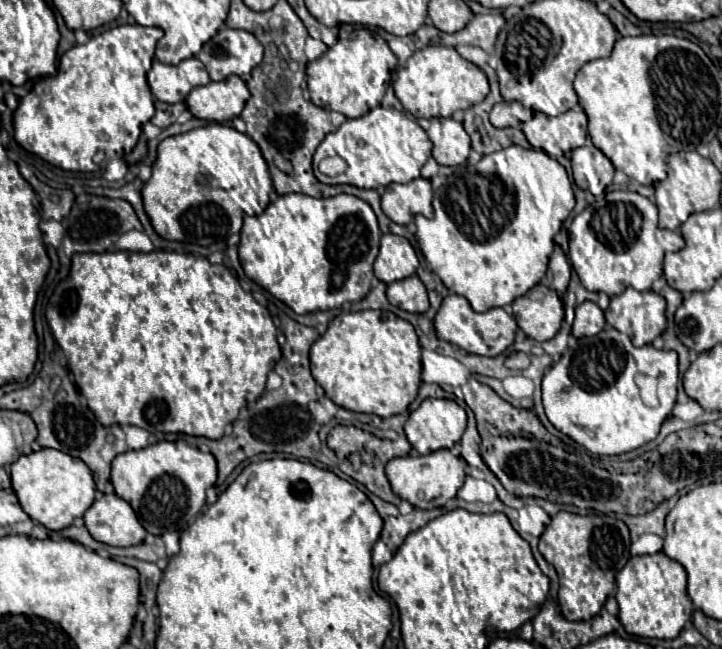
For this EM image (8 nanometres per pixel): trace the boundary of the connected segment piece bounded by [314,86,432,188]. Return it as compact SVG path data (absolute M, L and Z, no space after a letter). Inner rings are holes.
M392 86L386 90L382 100L384 106L378 106L364 114L362 118L346 120L336 132L328 134L324 142L316 148L314 162L320 162L328 152L348 160L348 170L334 178L318 178L324 184L354 184L358 188L378 188L392 182L410 182L420 176L420 168L430 158L432 142L426 132L401 109L401 103L395 96ZM394 107L394 108L384 108Z

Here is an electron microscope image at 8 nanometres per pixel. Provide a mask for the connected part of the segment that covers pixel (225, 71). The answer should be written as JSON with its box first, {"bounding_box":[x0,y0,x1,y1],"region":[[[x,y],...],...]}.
{"bounding_box":[198,26,262,80],"region":[[[222,26],[218,34],[202,46],[198,60],[206,66],[210,80],[222,80],[230,74],[246,78],[262,60],[262,44],[246,30]]]}

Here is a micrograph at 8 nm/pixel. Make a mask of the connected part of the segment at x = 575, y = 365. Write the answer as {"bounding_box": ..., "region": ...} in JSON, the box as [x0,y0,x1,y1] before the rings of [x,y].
{"bounding_box":[542,326,678,454],"region":[[[606,326],[600,334],[580,338],[578,348],[568,348],[562,358],[552,364],[542,378],[542,402],[548,420],[566,436],[582,444],[594,454],[624,454],[658,436],[666,416],[672,412],[678,390],[678,356],[672,350],[656,350],[654,346],[634,348],[630,338],[616,328]]]}

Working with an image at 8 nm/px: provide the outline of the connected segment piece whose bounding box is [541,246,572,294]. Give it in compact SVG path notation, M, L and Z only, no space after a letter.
M556 246L550 256L547 273L541 283L556 290L558 294L564 294L568 288L568 282L570 282L570 274L572 274L572 270L566 260L566 254L562 252L560 246Z

